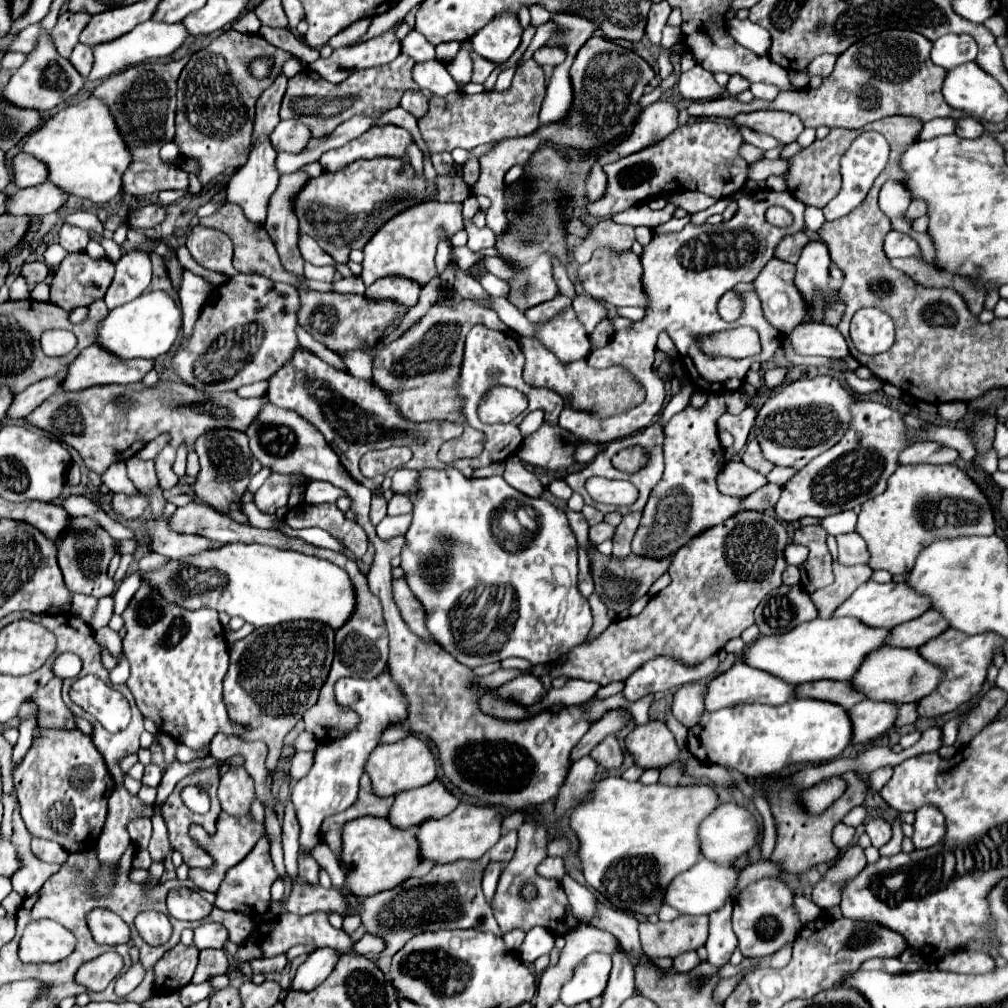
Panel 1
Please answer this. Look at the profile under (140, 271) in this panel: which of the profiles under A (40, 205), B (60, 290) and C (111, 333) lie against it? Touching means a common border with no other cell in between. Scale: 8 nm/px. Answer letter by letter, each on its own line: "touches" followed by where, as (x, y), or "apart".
A: apart
B: touches (111, 281)
C: touches (129, 301)

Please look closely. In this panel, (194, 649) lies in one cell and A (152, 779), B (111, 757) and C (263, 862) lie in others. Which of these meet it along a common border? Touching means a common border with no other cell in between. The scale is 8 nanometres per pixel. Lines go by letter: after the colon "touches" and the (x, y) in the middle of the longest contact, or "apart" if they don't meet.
A: apart
B: touches (134, 700)
C: apart

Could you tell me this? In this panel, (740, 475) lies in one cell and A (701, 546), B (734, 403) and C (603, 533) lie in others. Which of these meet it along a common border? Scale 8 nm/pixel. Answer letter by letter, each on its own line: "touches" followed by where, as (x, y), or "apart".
A: apart
B: apart
C: apart

